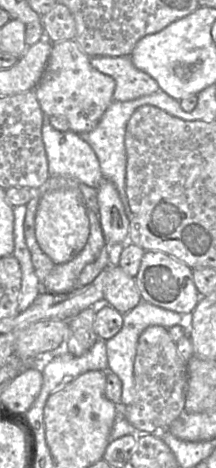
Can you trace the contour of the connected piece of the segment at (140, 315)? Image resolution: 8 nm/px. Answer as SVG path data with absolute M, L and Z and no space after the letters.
M141 301L135 308L123 314L123 325L120 331L114 337L104 340L108 360L108 372L117 375L122 384L120 408L123 408L132 401L134 387L134 358L137 343L142 332L150 326L162 326L167 329L176 325L180 325L182 328L188 328L188 317Z

